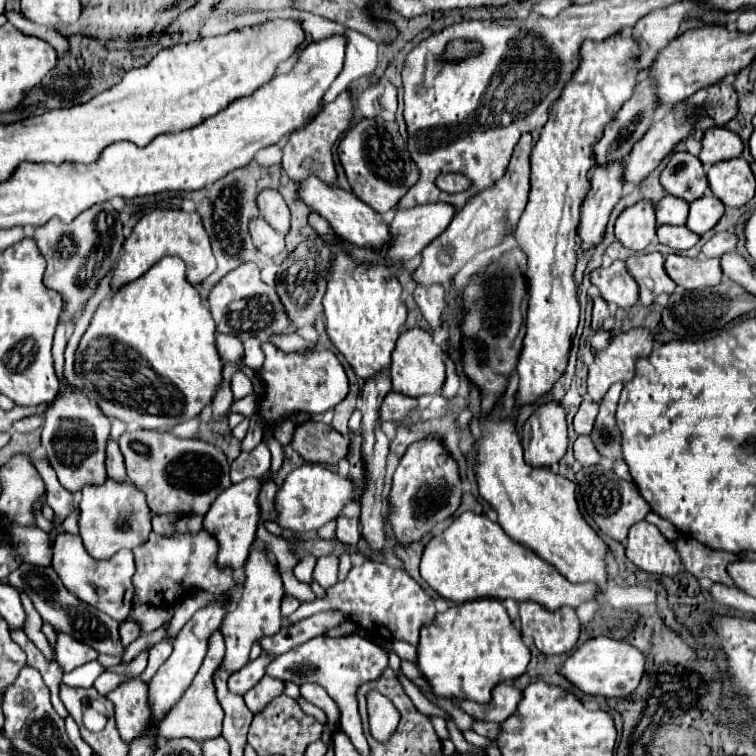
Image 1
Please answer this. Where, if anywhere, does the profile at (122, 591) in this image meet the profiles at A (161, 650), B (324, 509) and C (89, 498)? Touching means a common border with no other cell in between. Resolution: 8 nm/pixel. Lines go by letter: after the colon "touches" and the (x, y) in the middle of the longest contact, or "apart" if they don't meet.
A: apart
B: apart
C: touches (99, 559)

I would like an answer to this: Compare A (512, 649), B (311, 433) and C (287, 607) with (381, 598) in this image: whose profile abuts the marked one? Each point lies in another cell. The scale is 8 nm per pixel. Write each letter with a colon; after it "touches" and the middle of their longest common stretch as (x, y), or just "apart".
A: touches (424, 625)
B: apart
C: touches (294, 611)

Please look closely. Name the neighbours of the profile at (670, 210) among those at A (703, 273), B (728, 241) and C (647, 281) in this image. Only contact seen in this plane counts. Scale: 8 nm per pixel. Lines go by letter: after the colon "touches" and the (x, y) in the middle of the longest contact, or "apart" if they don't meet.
A: apart
B: apart
C: apart

